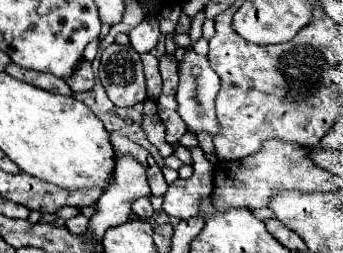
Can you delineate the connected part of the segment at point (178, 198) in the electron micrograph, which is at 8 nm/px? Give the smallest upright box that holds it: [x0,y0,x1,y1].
[164,146,212,220]

